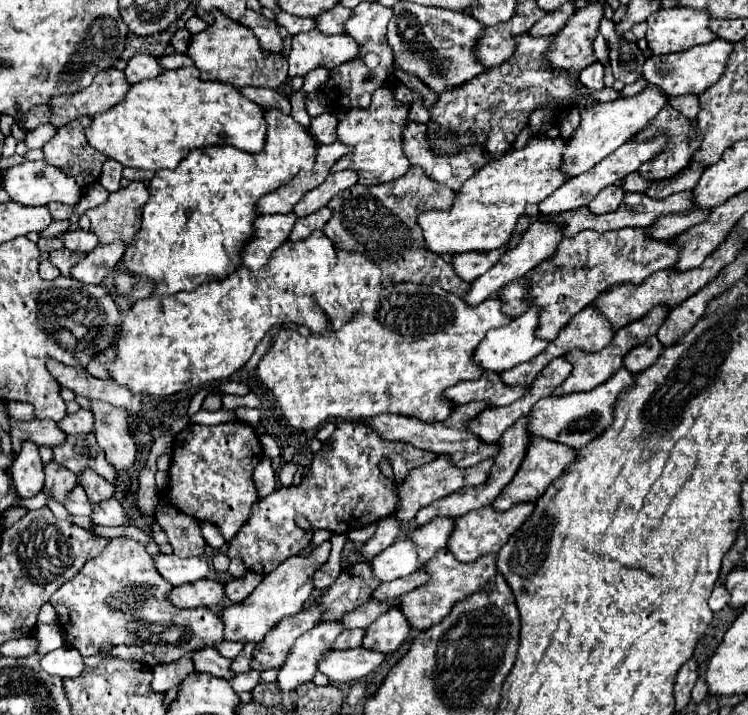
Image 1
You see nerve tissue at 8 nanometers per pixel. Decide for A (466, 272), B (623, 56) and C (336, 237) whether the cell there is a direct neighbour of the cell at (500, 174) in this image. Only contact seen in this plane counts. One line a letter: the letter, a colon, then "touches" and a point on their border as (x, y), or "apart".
A: touches (480, 251)
B: apart
C: touches (422, 228)

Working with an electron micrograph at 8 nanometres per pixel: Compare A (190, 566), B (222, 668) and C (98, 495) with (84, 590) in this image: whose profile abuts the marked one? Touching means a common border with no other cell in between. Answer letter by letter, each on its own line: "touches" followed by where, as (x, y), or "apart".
A: touches (160, 573)
B: touches (205, 647)
C: apart

